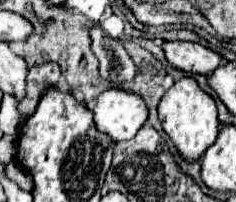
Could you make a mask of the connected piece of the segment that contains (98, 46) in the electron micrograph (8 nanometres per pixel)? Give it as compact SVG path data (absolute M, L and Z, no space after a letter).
M91 26L91 50L99 60L101 78L111 82L115 88L121 88L137 76L137 66L125 46L119 40L105 36L101 26Z

